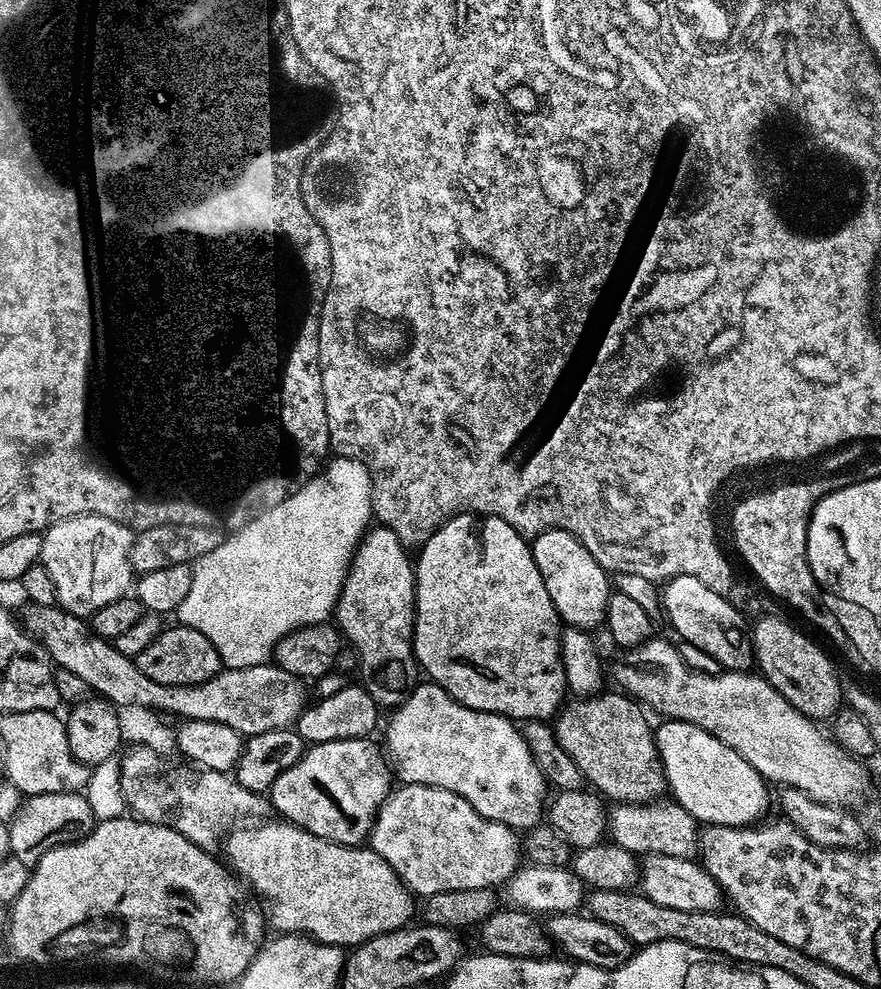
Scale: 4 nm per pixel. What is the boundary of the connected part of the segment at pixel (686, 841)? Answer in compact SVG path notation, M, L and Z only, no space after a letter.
M675 802L650 804L616 804L608 814L611 843L641 857L670 855L671 858L692 858L697 855L701 825L681 804Z

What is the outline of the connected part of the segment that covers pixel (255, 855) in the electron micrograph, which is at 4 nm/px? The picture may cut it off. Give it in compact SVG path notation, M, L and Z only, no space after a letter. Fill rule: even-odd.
M276 818L255 826L237 827L228 833L227 844L227 863L231 871L251 891L253 888L264 899L267 923L271 927L273 924L277 933L308 936L311 940L323 944L355 946L365 944L370 938L383 932L393 932L405 927L411 921L408 919L411 918L412 911L415 908L417 911L418 904L415 904L416 900L407 885L400 880L394 869L368 846L335 844L332 840L323 840L310 834L296 824L281 822Z

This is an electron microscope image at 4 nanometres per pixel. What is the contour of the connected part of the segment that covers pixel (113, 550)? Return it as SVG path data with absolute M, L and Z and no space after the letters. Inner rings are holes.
M71 516L65 520L57 520L43 533L39 563L46 566L50 578L54 581L56 602L59 607L72 616L91 618L102 606L110 606L110 602L121 600L129 595L134 584L132 571L133 529L125 524L114 522L105 516Z

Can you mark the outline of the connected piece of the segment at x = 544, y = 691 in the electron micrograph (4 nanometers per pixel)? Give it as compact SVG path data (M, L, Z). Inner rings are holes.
M471 510L454 516L441 527L435 529L432 537L420 548L420 557L414 560L416 569L416 625L412 635L412 649L416 655L417 665L422 669L431 683L437 684L442 690L452 695L453 700L473 708L479 712L493 712L499 716L506 716L513 722L526 720L547 721L559 713L566 700L566 687L564 681L564 668L560 657L560 635L562 621L556 612L554 602L550 602L550 594L546 594L546 582L542 582L542 574L538 574L538 566L534 566L532 549L529 541L518 534L518 530L508 528L506 534L508 541L496 540L487 544L484 539L491 534L492 528L504 528L506 521L503 515L493 514L484 516Z

